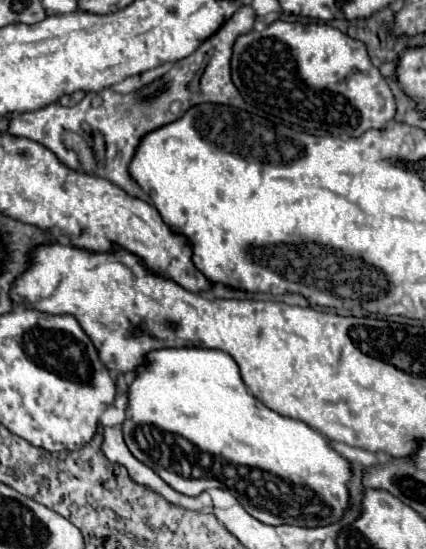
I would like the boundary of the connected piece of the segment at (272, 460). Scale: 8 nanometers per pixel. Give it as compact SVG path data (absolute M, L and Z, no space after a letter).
M210 348L156 350L148 354L148 364L138 368L128 398L130 404L122 426L126 446L174 490L186 496L200 496L210 488L228 490L250 516L268 526L290 524L318 528L340 522L348 512L350 462L328 444L326 436L302 420L286 418L270 410L254 398L244 386L230 354Z

